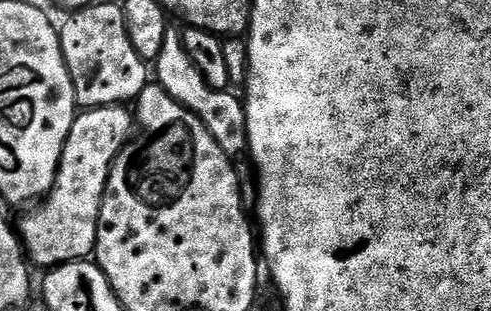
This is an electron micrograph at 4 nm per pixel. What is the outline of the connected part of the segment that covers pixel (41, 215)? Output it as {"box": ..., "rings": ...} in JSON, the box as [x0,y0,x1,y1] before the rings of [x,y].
{"box":[17,105,133,268],"rings":[[[126,105],[99,106],[96,110],[76,113],[53,188],[38,205],[26,211],[28,214],[19,224],[17,222],[17,233],[26,256],[35,266],[54,268],[66,262],[82,262],[94,255],[99,213],[111,165],[132,137],[133,114]]]}

